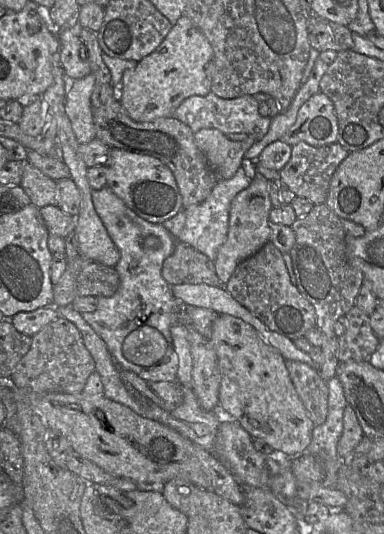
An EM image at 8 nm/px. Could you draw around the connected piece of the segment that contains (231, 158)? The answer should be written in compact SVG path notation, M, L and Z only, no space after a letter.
M210 128L195 132L194 141L219 180L234 175L241 166L245 153L256 142L252 136L242 141L231 141L224 133Z

